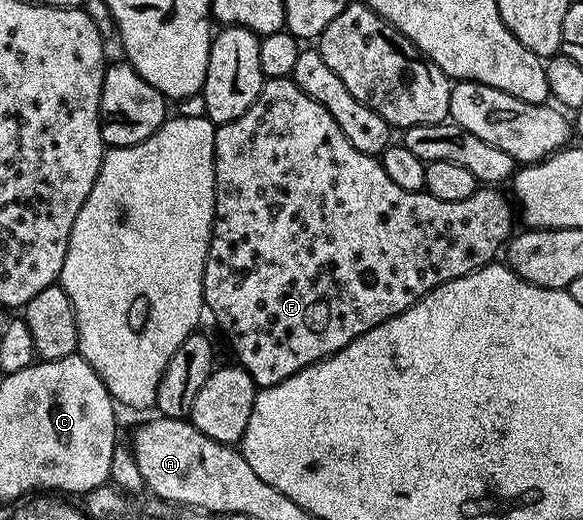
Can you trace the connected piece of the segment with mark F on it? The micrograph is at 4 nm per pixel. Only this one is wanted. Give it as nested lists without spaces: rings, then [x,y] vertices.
[[[288,77],[268,78],[255,103],[251,103],[251,107],[247,107],[247,111],[243,111],[239,119],[216,126],[213,166],[217,194],[213,208],[213,234],[209,236],[209,250],[203,271],[205,309],[213,312],[218,327],[225,332],[225,337],[237,356],[234,357],[236,364],[242,365],[247,375],[251,375],[258,390],[271,387],[275,383],[283,383],[283,379],[291,379],[291,375],[303,371],[308,365],[335,355],[340,349],[347,347],[347,343],[371,331],[371,327],[379,327],[379,323],[383,323],[388,317],[407,311],[407,307],[414,305],[435,287],[451,279],[459,279],[476,269],[482,269],[496,258],[493,257],[496,253],[498,256],[502,252],[503,246],[515,232],[514,206],[508,196],[505,198],[500,193],[500,188],[479,187],[471,195],[467,195],[467,199],[459,199],[459,203],[446,203],[444,199],[435,199],[435,195],[430,193],[403,191],[403,187],[391,183],[380,160],[351,147],[351,139],[347,139],[343,131],[339,131],[339,123],[331,119],[327,107],[315,103],[311,95],[304,93]]]

